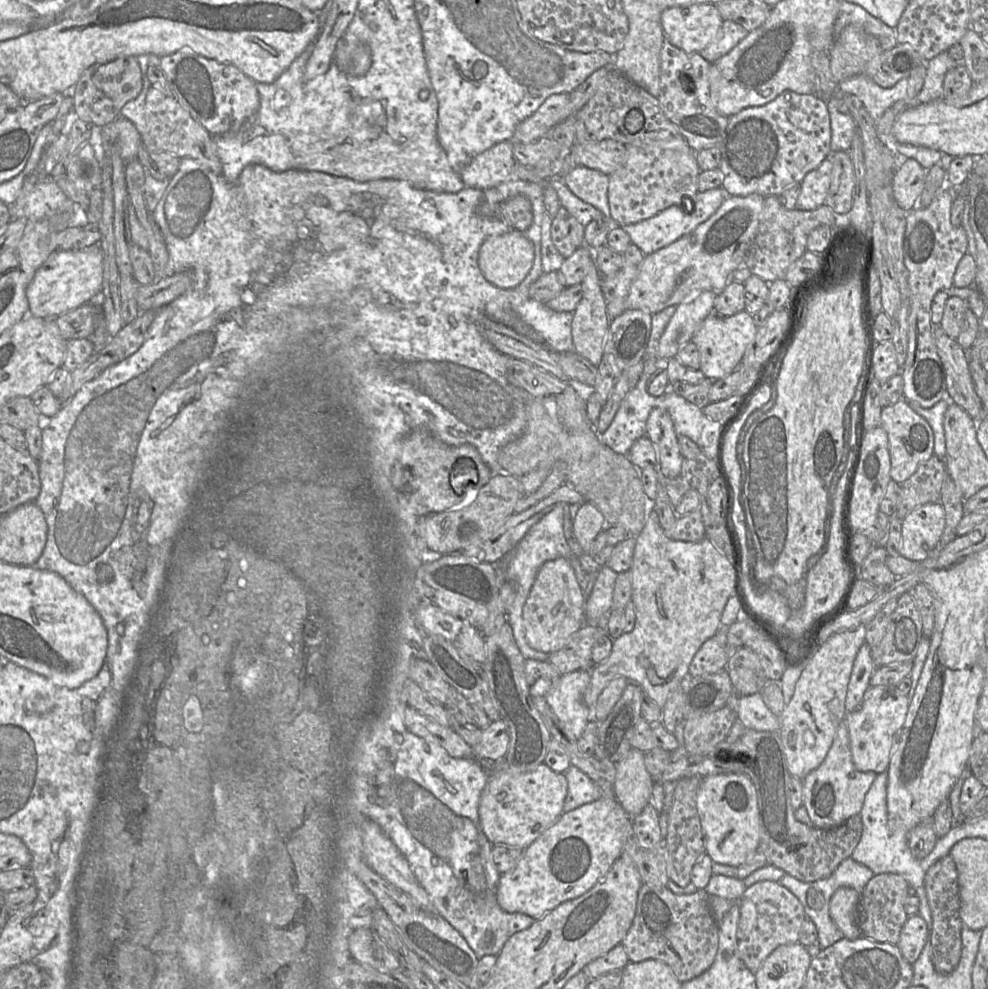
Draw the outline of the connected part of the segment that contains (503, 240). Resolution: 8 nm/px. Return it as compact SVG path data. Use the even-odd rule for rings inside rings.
M517 230L500 232L487 238L477 251L477 266L481 276L488 284L502 290L517 287L530 272L533 261L533 243Z

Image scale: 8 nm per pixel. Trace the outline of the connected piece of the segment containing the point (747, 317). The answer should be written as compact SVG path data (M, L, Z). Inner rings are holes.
M741 311L733 316L722 317L717 314L709 315L696 329L692 341L700 353L700 370L706 378L712 381L727 377L735 371L742 358L753 342L757 332L752 315Z

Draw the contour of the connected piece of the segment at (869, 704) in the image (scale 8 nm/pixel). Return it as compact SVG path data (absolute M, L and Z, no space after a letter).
M870 686L860 705L855 710L847 712L845 723L849 733L852 760L857 770L873 771L877 774L887 771L894 739L905 722L908 708L909 698L898 688Z

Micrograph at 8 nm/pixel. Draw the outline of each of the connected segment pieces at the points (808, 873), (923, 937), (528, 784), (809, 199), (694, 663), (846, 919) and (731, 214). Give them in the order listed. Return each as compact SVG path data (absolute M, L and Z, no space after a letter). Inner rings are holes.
M745 729L734 743L724 740L706 754L687 755L672 762L655 783L718 774L745 774L754 783L760 814L759 850L767 857L768 863L801 881L814 882L829 877L843 860L852 856L863 832L860 815L854 815L842 825L830 829L808 826L796 819L790 802L792 774L779 731Z
M919 914L908 916L897 943L904 959L912 965L920 956L927 940L928 929L925 920Z
M544 763L533 771L520 774L491 773L479 800L478 816L484 835L492 845L506 845L524 851L562 815L567 789L565 775L554 772Z
M826 158L816 169L805 176L800 184L797 209L810 211L825 204L831 183L832 168L832 162Z
M721 624L717 633L702 644L689 665L690 676L713 674L726 669L731 655L727 642L728 627Z
M840 887L830 901L830 916L848 939L862 935L857 922L859 900L860 892L850 887Z
M758 194L729 196L718 210L693 232L672 244L645 255L624 302L608 305L610 322L625 310L642 310L650 315L667 307L690 302L704 291L721 292L731 275L745 261L756 234L764 197Z

